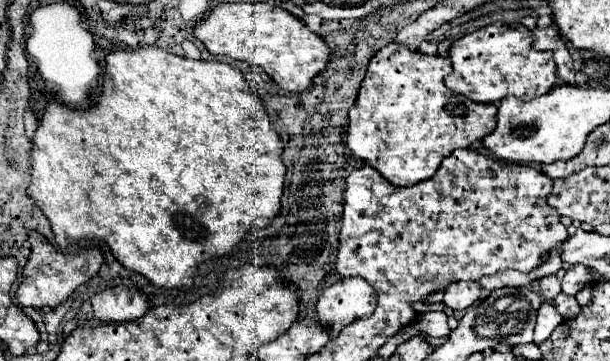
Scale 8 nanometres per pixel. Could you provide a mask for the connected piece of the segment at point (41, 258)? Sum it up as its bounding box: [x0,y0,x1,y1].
[16,231,104,309]

